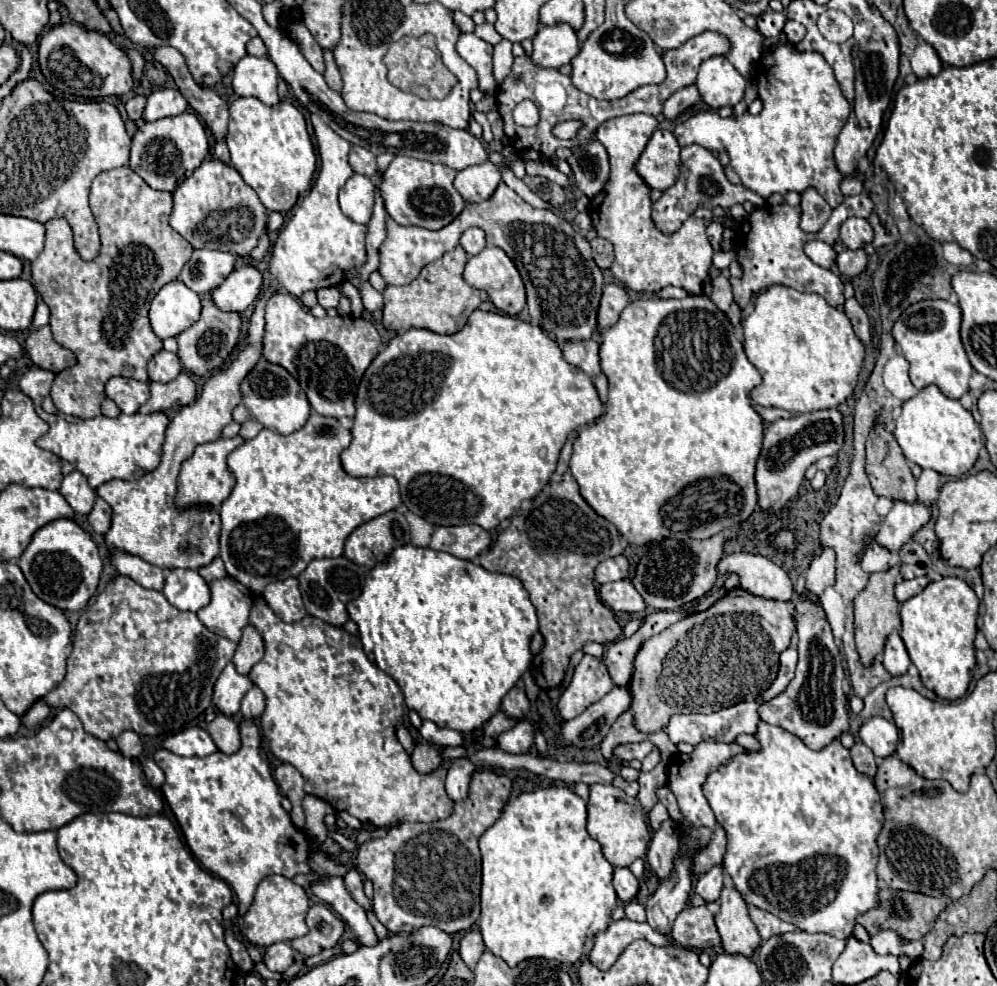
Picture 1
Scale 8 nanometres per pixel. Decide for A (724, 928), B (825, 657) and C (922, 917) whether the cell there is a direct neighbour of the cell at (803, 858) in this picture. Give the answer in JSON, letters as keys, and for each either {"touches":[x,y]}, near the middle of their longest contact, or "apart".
{"A":{"touches":[741,896]},"B":{"touches":[798,737]},"C":{"touches":[870,909]}}

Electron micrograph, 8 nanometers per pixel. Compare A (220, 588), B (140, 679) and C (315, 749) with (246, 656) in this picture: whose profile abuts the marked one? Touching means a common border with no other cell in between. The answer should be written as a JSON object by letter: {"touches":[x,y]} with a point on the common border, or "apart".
{"A":{"touches":[241,633]},"B":{"touches":[234,651]},"C":{"touches":[263,646]}}

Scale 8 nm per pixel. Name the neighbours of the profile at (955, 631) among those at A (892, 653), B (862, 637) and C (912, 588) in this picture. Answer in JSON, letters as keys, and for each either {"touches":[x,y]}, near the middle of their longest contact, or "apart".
{"A":{"touches":[905,647]},"B":{"touches":[900,616]},"C":{"touches":[918,593]}}

